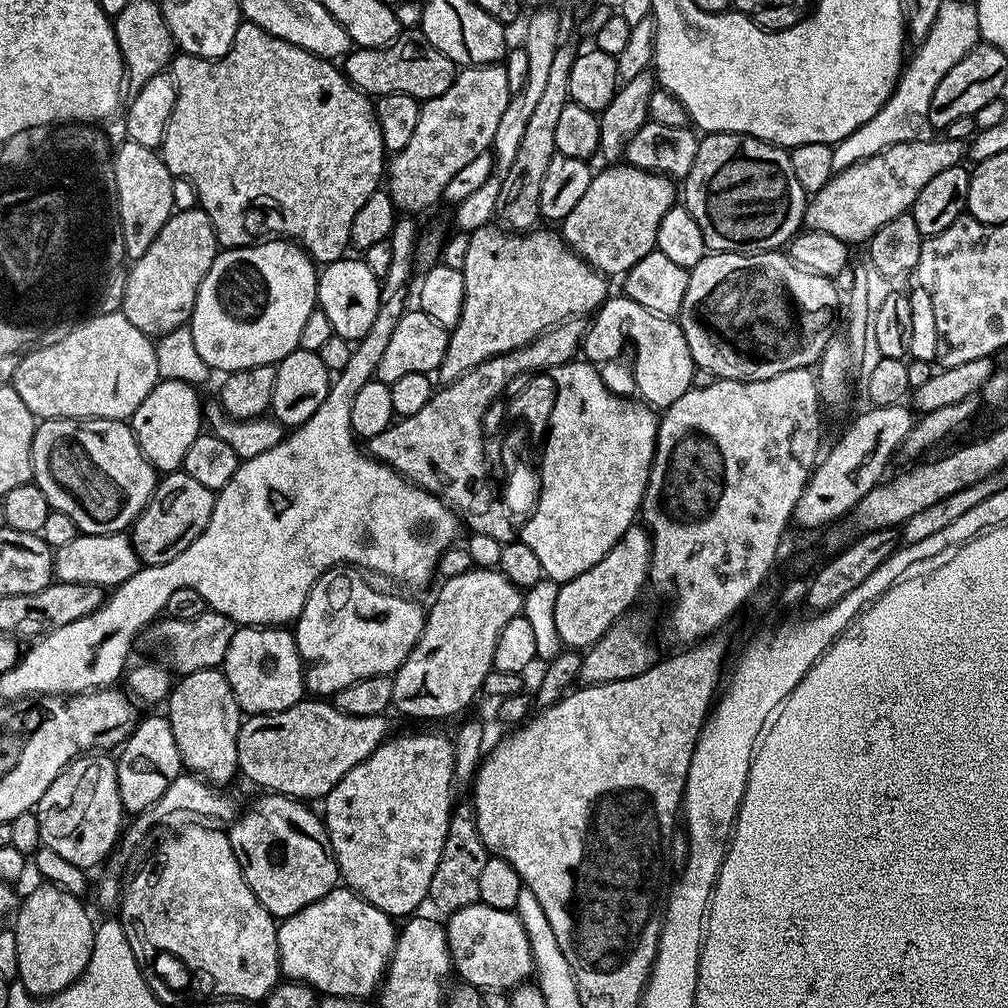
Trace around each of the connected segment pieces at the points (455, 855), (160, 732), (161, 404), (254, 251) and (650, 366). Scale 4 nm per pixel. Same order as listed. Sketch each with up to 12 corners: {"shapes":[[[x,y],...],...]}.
{"shapes":[[[471,801],[453,807],[428,891],[443,914],[477,903],[489,851]],[[167,715],[148,716],[115,757],[125,813],[182,775]],[[160,380],[130,417],[157,473],[202,435],[195,387]],[[268,238],[225,248],[190,327],[220,374],[279,364],[316,307],[317,265]],[[623,294],[596,309],[582,341],[604,366],[628,340],[639,399],[669,408],[697,370],[675,319]]]}

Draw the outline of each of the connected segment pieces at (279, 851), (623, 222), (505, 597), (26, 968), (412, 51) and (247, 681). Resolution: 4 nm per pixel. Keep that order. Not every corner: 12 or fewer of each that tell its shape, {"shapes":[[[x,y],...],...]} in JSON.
{"shapes":[[[260,794],[227,829],[274,918],[340,880],[307,803]],[[604,166],[559,235],[623,277],[656,247],[673,177]],[[496,568],[449,576],[392,676],[395,711],[481,695],[525,593]],[[53,883],[12,925],[17,979],[37,998],[84,973],[95,921]],[[419,30],[353,47],[342,71],[369,98],[450,90],[455,62]],[[284,626],[237,627],[222,671],[241,713],[306,696]]]}

